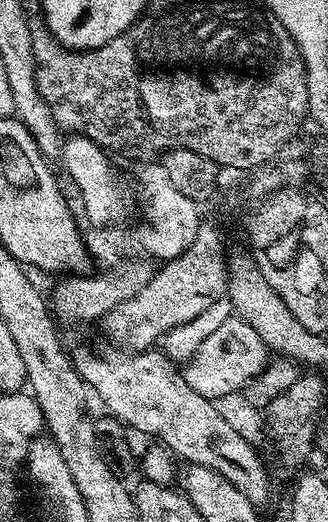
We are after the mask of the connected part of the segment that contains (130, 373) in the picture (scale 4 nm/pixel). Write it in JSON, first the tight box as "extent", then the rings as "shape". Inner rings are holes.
{"extent":[70,348,268,506],"shape":[[[88,348],[71,349],[70,355],[76,372],[82,377],[85,385],[93,393],[100,395],[100,400],[129,429],[137,428],[148,436],[157,436],[159,443],[167,448],[169,453],[178,455],[188,464],[200,464],[211,472],[216,472],[238,489],[245,498],[256,506],[262,506],[268,500],[268,472],[260,462],[259,456],[252,449],[252,444],[219,412],[217,405],[211,400],[202,398],[178,374],[178,368],[160,350],[149,350],[135,354],[121,355],[121,360],[99,360]]]}

